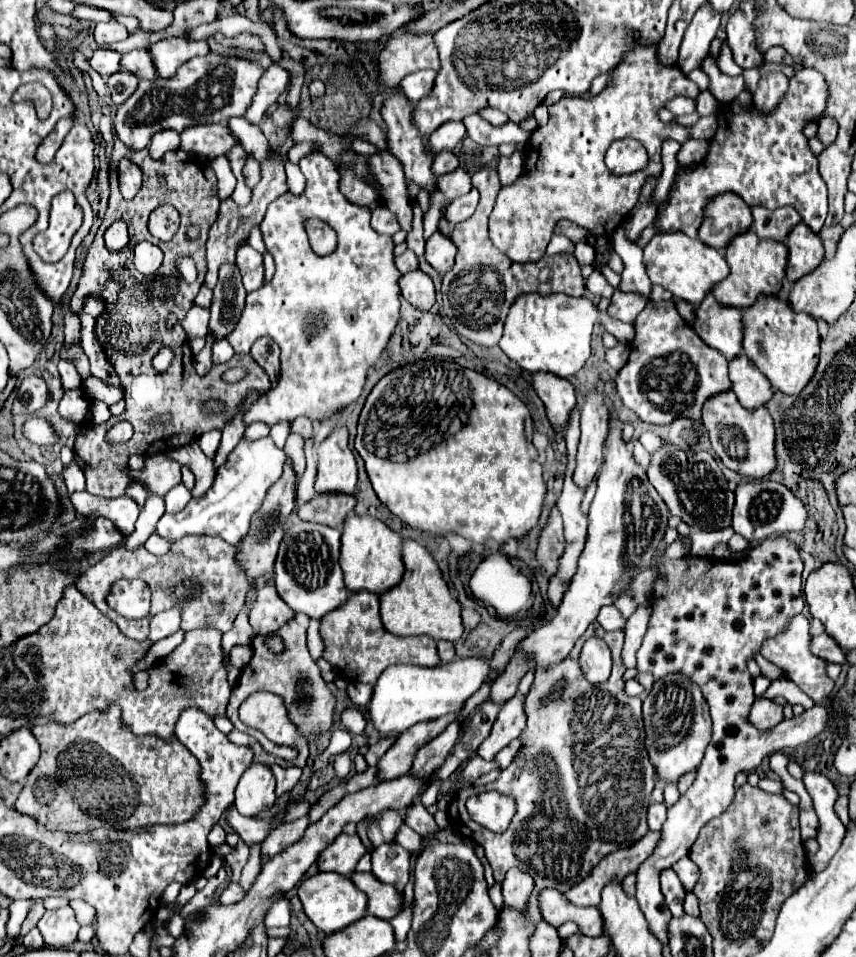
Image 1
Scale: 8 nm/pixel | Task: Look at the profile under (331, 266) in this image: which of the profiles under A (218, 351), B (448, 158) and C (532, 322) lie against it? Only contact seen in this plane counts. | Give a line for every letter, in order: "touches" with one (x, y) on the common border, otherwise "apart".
A: touches (231, 345)
B: apart
C: apart

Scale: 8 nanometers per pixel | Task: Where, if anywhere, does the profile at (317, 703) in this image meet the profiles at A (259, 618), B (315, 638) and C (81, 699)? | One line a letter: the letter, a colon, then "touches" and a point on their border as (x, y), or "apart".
A: touches (282, 626)
B: touches (307, 646)
C: touches (228, 700)

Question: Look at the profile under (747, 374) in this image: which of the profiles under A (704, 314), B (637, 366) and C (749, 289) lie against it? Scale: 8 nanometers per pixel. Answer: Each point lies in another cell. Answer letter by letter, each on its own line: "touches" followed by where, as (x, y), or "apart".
A: touches (735, 355)
B: touches (728, 376)
C: apart

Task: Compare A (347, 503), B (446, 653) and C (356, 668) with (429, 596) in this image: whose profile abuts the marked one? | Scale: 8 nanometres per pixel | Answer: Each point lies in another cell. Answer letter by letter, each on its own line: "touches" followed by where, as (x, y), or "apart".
A: apart
B: touches (446, 640)
C: touches (398, 634)

